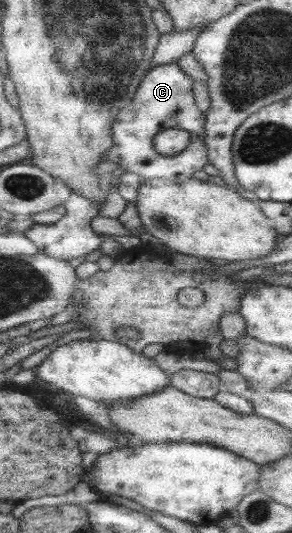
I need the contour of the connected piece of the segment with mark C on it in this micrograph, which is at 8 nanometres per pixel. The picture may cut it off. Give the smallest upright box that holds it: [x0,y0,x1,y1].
[102,63,207,183]

